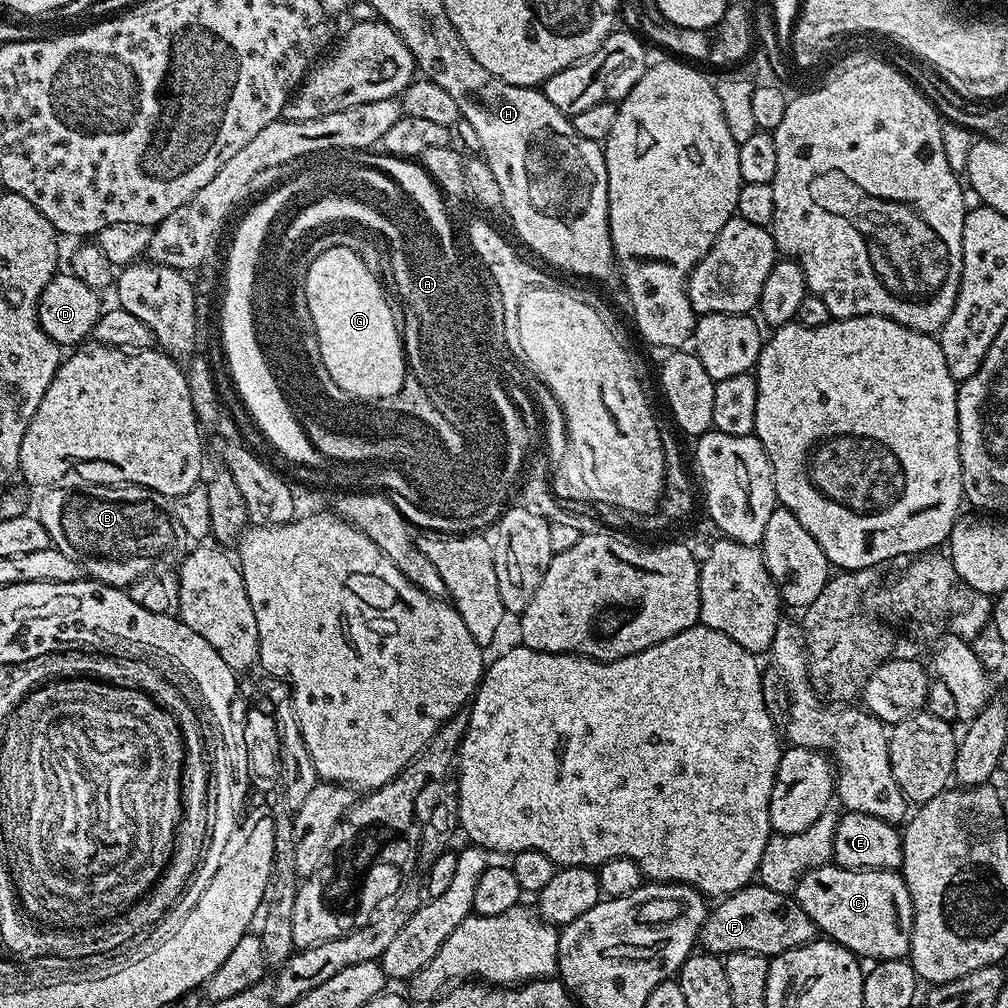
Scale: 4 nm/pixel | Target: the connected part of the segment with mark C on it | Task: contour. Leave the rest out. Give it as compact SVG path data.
M829 862L820 868L811 868L802 877L794 898L827 939L850 949L858 958L868 959L868 962L903 960L912 951L912 899L899 871L838 868L835 863Z

